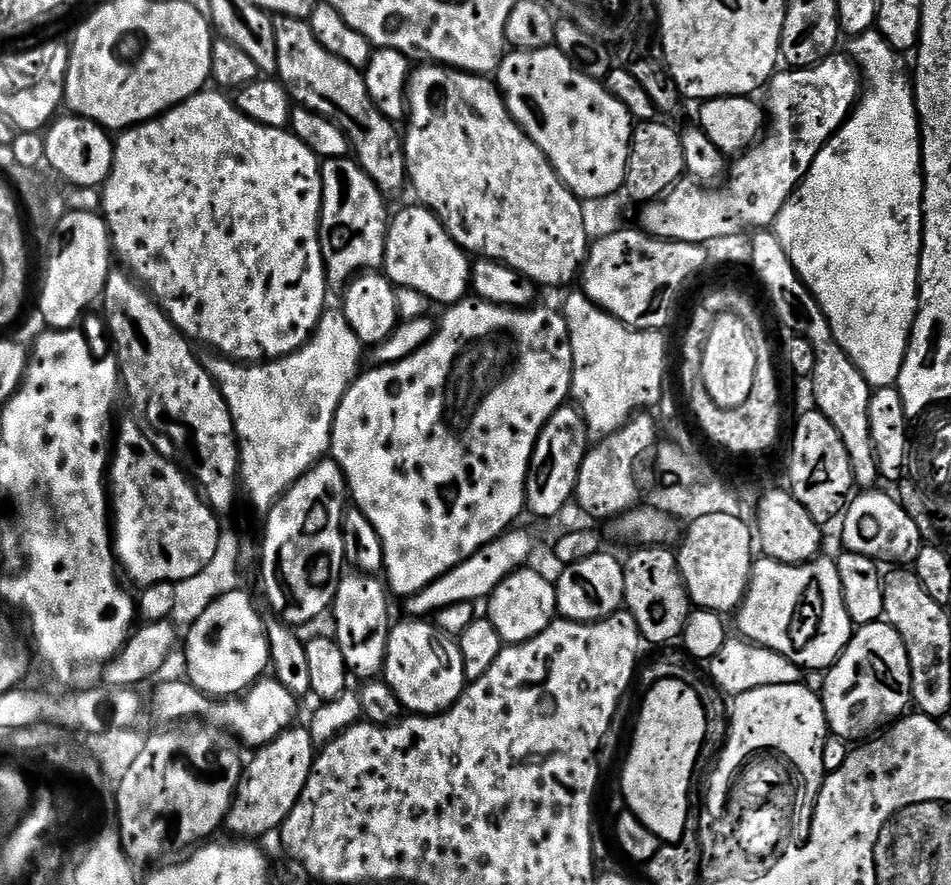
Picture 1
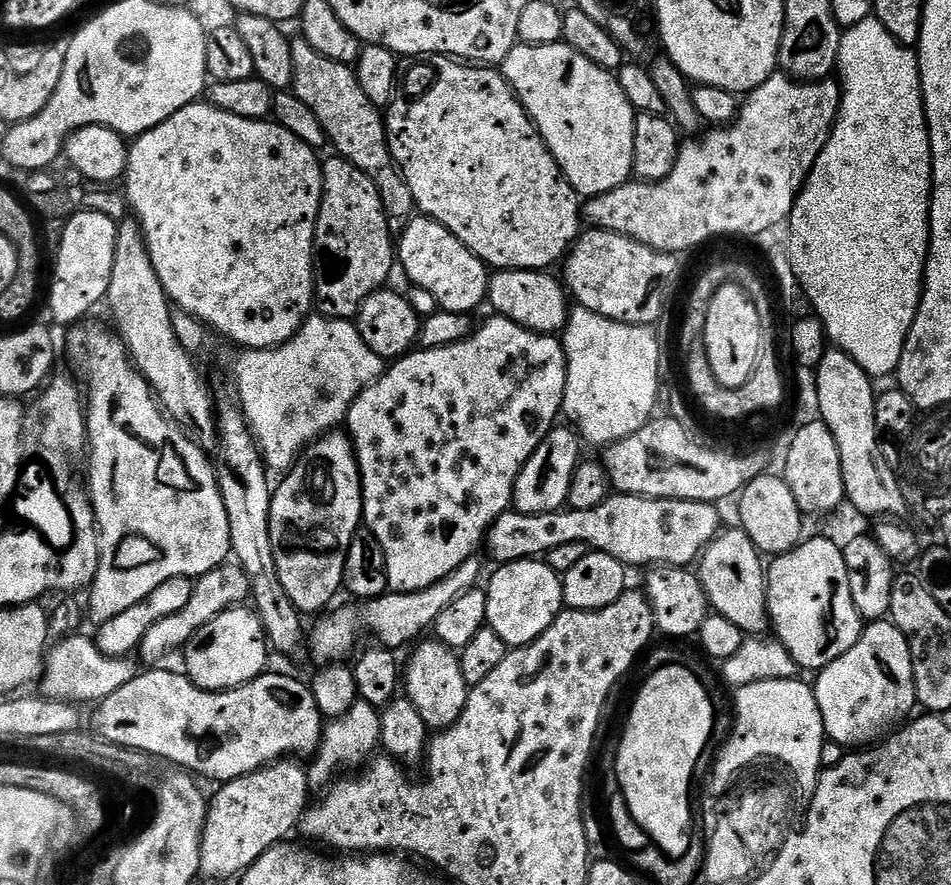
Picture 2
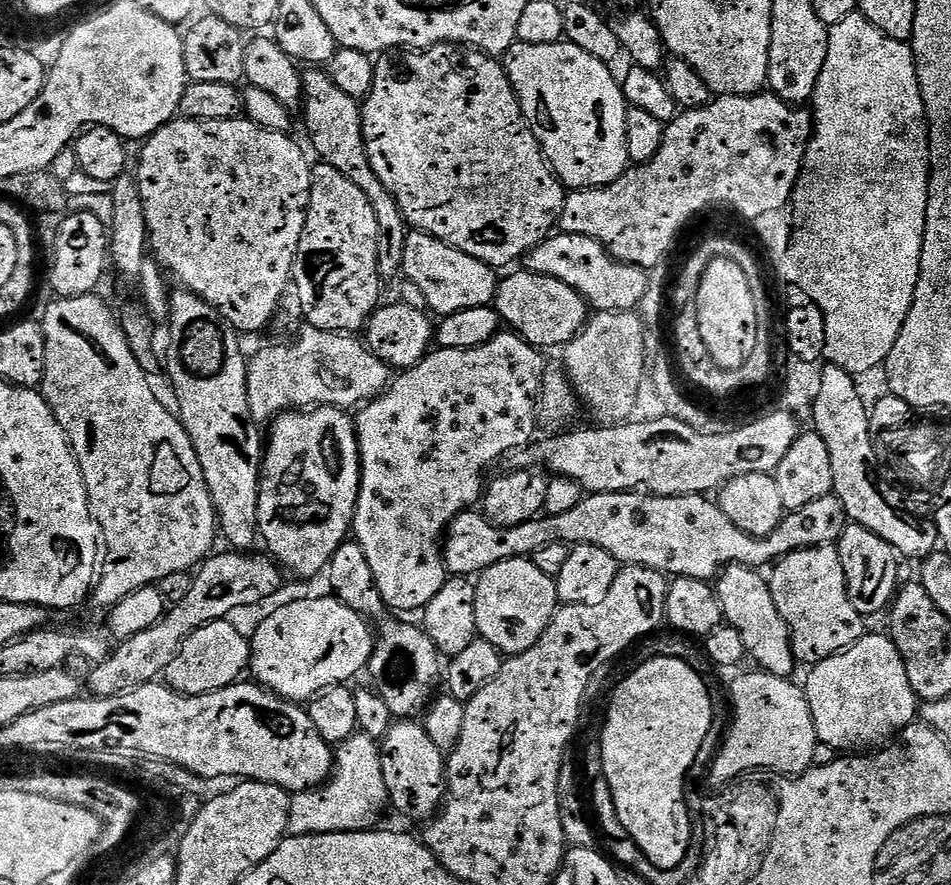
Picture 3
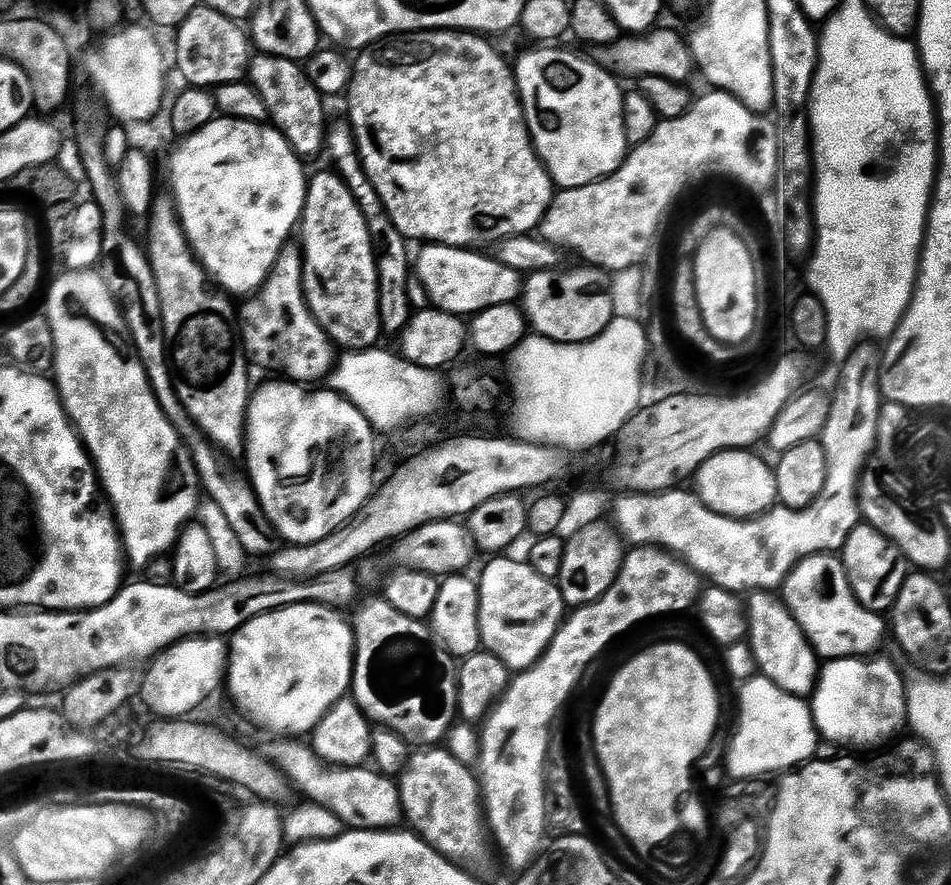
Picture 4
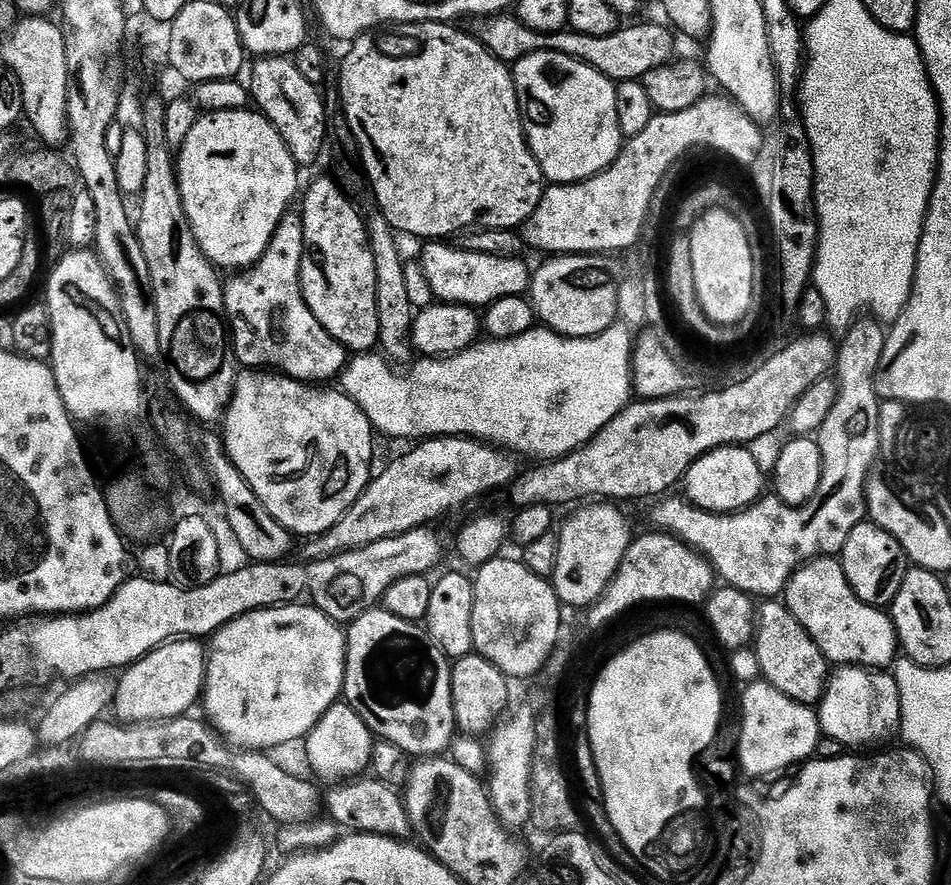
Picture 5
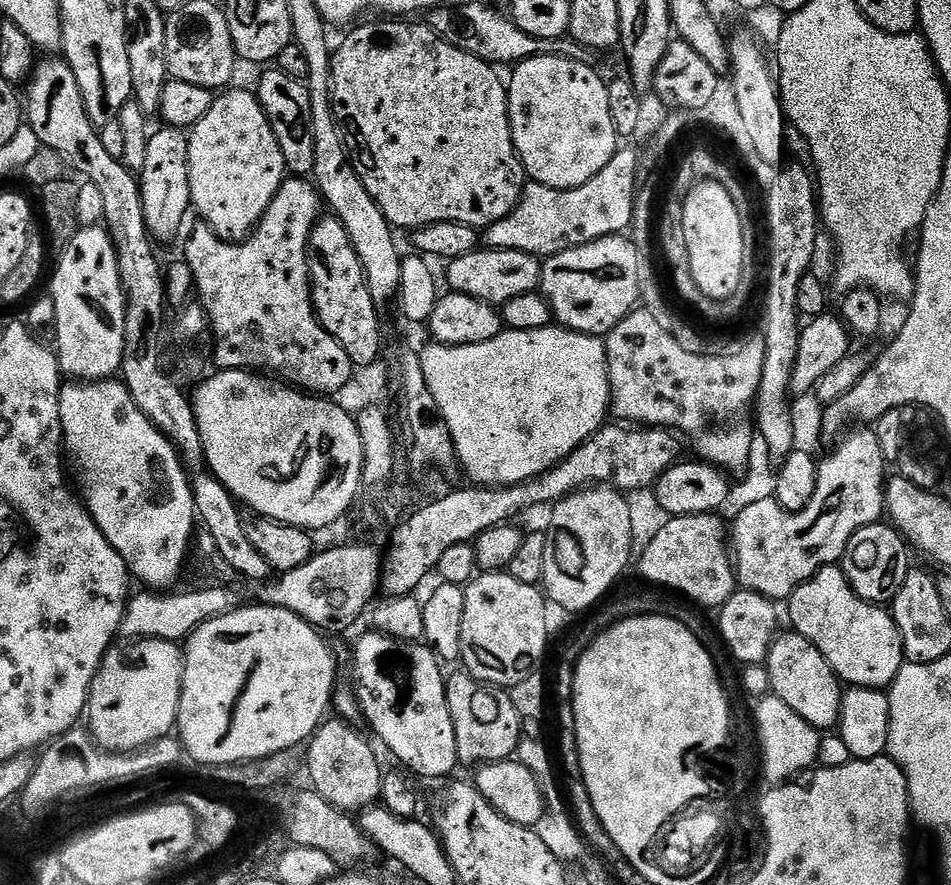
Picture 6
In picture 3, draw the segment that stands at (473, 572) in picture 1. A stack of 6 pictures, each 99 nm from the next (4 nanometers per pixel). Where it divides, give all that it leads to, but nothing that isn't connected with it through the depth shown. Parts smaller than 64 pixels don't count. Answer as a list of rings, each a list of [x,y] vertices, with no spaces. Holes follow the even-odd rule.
[[[331,596],[321,600],[296,600],[277,612],[272,612],[256,628],[256,637],[251,637],[251,671],[256,671],[255,679],[265,688],[284,696],[288,700],[308,702],[325,690],[347,685],[360,671],[368,667],[374,645],[374,632],[368,629],[365,617]]]

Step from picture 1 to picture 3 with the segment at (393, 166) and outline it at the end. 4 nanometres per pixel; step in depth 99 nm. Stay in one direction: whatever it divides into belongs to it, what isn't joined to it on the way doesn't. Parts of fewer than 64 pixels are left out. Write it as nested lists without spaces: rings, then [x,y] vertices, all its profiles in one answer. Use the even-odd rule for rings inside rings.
[[[308,70],[303,73],[304,77],[304,111],[308,114],[308,132],[312,135],[312,144],[316,147],[316,152],[322,158],[323,163],[334,166],[346,174],[360,187],[370,198],[376,213],[380,216],[380,274],[385,281],[392,280],[397,275],[401,275],[404,267],[404,237],[406,228],[401,223],[402,216],[398,211],[398,205],[393,200],[392,195],[384,189],[384,184],[376,177],[376,172],[372,169],[372,163],[368,160],[368,147],[364,145],[364,113],[361,105],[346,90],[342,90],[332,81],[331,75],[324,70]]]

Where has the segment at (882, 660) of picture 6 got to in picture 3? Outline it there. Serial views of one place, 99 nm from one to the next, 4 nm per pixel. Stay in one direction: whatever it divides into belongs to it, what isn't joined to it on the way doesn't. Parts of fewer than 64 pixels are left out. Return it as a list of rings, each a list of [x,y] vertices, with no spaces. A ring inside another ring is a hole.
[[[817,546],[791,552],[772,570],[772,597],[784,621],[792,629],[793,651],[801,665],[821,664],[826,658],[851,648],[865,635],[865,617],[861,616],[848,597],[844,563],[840,561],[839,551],[835,547]]]

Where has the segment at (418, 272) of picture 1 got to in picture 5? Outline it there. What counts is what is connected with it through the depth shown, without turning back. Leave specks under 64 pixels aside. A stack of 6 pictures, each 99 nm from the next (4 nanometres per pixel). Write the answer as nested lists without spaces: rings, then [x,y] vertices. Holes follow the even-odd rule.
[[[425,243],[424,253],[418,256],[418,263],[426,274],[426,282],[430,282],[430,290],[437,301],[445,304],[462,304],[473,310],[480,310],[495,300],[524,296],[529,291],[532,272],[520,258],[466,252],[455,247],[447,248],[444,244],[447,243]]]

